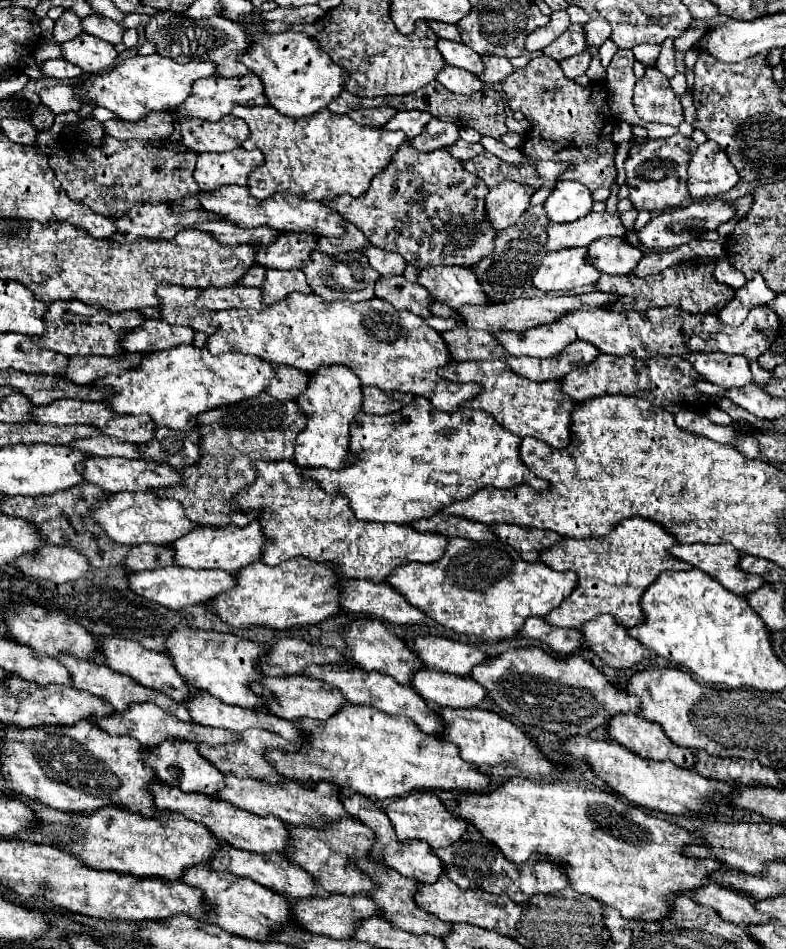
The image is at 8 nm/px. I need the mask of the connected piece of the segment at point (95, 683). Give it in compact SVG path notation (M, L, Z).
M57 655L57 659L69 671L71 683L73 683L75 689L83 689L83 691L93 693L95 697L105 699L105 703L109 703L117 713L125 711L129 707L129 703L151 701L151 703L159 705L161 709L165 709L167 713L171 713L171 715L183 719L183 721L191 721L183 703L173 703L173 699L169 699L167 695L161 695L159 691L149 691L147 687L141 687L139 683L133 683L133 679L129 679L127 675L117 675L115 671L109 671L109 667L105 667L103 663L97 663L97 661L91 661L91 659L75 659L73 655Z

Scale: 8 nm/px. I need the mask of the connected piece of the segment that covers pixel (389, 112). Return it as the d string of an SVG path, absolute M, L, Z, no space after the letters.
M377 107L377 109L359 109L359 111L351 111L349 117L355 123L361 125L371 125L371 127L383 127L397 111L391 107Z

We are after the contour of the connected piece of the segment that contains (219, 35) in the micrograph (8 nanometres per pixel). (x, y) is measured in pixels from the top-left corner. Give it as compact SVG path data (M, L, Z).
M181 13L171 15L155 15L149 25L145 27L147 41L157 45L157 53L177 59L179 63L187 61L211 61L217 63L219 77L241 77L247 75L247 67L239 61L247 49L251 47L249 31L241 23L223 19L223 17L209 17L209 19L187 19Z

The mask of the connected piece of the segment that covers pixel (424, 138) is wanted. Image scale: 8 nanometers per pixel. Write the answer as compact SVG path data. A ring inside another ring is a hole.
M431 121L421 135L409 141L409 145L417 151L435 151L453 145L459 139L459 127L455 123L445 121Z

